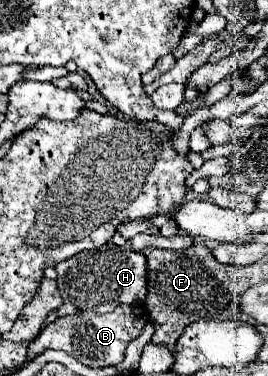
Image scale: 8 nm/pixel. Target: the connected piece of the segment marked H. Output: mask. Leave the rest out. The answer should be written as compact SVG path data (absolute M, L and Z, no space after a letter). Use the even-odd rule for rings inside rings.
M105 243L99 249L83 251L61 261L57 267L57 285L63 297L63 307L43 325L49 325L59 315L81 315L81 313L111 313L119 305L143 305L147 297L147 259L143 253L135 253L115 243Z

